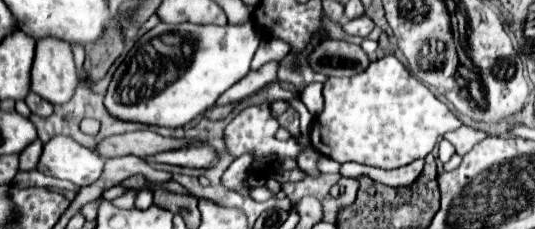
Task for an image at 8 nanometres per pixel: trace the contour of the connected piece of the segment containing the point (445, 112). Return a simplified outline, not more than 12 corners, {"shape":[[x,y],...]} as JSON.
{"shape":[[396,56],[324,82],[320,154],[382,170],[462,122]]}

